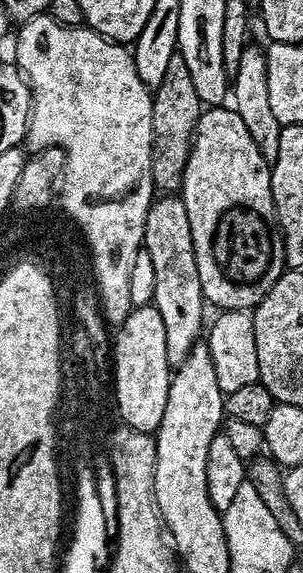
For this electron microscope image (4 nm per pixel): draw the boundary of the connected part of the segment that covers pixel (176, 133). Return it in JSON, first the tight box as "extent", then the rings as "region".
{"extent":[150,52,202,191],"region":[[[177,52],[174,56],[170,56],[166,76],[162,84],[155,87],[152,96],[150,172],[152,173],[152,185],[157,191],[179,191],[186,172],[186,160],[190,160],[192,137],[196,134],[196,125],[201,113],[202,103],[198,92],[194,92],[194,83],[190,81],[186,60],[182,60],[182,56]]]}

